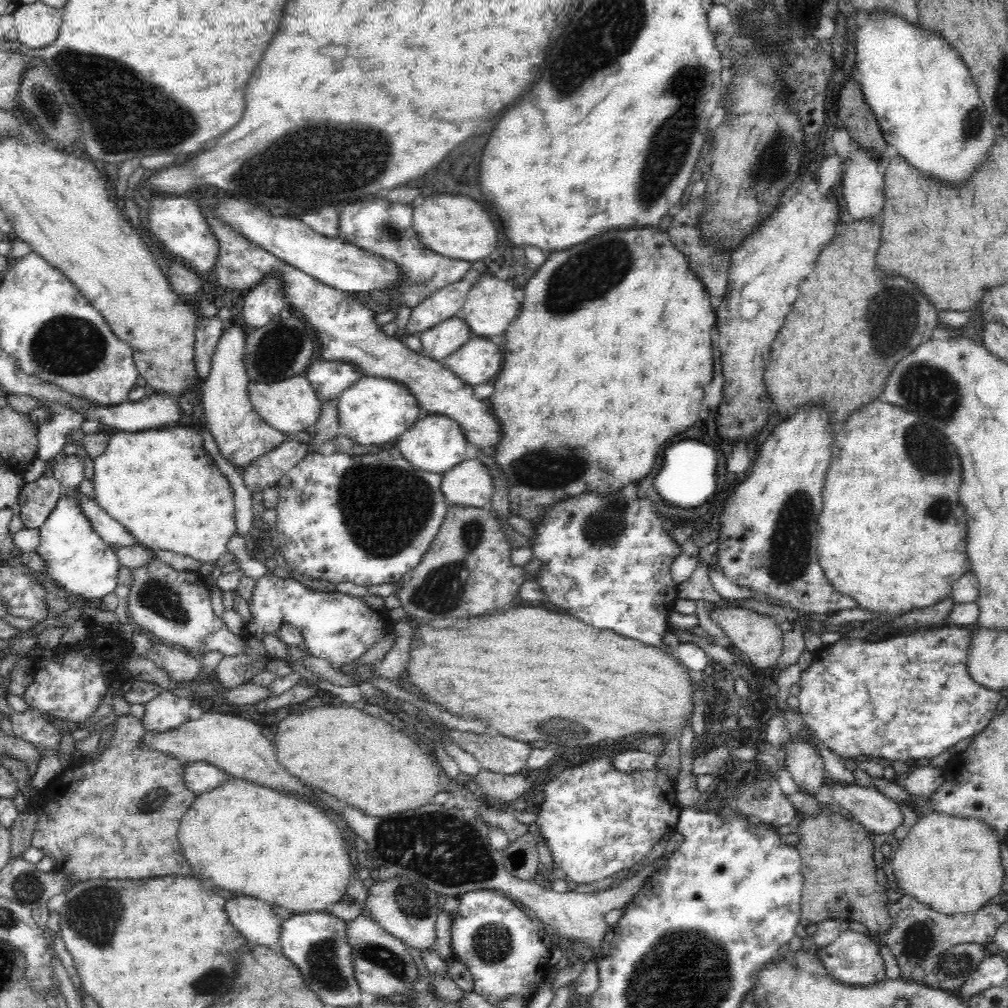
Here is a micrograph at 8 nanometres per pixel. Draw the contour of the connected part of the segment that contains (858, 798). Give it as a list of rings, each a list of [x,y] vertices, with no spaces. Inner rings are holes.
[[[828,782],[827,785],[830,786],[830,792],[832,792],[832,798],[834,798],[836,804],[842,806],[854,818],[858,818],[859,825],[866,829],[866,831],[870,831],[874,835],[889,835],[897,827],[903,826],[904,817],[902,810],[900,810],[900,803],[884,797],[874,787],[846,786],[844,783],[836,782]]]

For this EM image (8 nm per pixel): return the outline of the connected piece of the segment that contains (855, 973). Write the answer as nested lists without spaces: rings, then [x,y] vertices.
[[[848,928],[840,932],[836,940],[829,945],[818,948],[817,956],[821,959],[824,968],[827,969],[827,973],[846,985],[876,984],[877,981],[887,978],[884,961],[876,948],[876,944],[870,937]]]

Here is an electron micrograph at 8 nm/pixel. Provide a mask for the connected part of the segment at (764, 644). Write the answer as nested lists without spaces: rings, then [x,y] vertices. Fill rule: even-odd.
[[[728,607],[725,609],[712,609],[710,618],[716,622],[733,644],[732,649],[753,663],[756,669],[770,668],[776,664],[783,651],[783,631],[772,617],[759,614],[753,609]]]

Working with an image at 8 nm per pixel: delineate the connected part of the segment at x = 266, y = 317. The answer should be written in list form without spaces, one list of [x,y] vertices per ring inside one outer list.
[[[266,276],[260,286],[248,290],[244,300],[244,322],[256,330],[270,322],[270,318],[284,310],[284,296],[281,295],[281,284],[272,276]]]

